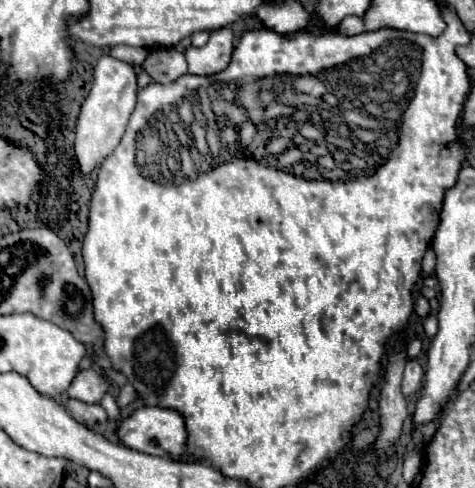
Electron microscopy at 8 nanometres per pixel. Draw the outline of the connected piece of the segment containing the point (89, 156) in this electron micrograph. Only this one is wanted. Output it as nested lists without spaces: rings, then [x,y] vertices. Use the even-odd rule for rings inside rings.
[[[105,54],[95,66],[95,82],[81,106],[75,126],[75,156],[81,176],[89,176],[95,168],[99,168],[105,162],[107,156],[113,154],[125,132],[131,108],[135,108],[135,96],[137,96],[137,80],[133,66]]]

